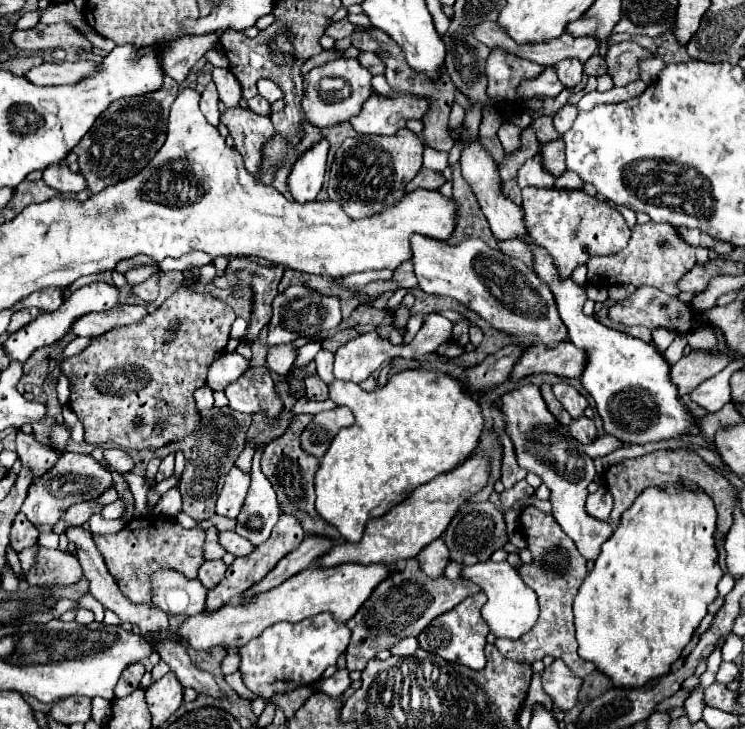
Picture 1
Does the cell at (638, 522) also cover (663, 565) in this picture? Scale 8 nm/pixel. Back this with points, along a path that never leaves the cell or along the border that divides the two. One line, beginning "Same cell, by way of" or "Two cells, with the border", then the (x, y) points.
Same cell, by way of (656, 544)

